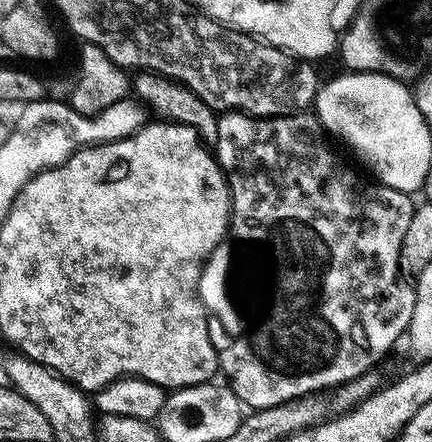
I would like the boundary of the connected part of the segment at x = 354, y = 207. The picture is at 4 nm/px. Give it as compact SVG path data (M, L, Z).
M239 112L221 113L217 120L218 140L214 145L214 157L224 172L228 182L228 195L232 201L230 215L230 234L237 243L253 242L268 253L270 261L276 265L272 274L272 303L268 306L268 315L260 327L257 325L251 332L237 337L228 347L219 351L220 370L225 374L227 385L231 386L245 407L252 410L264 410L270 404L268 394L272 396L299 396L313 392L324 392L329 389L328 374L333 383L345 381L346 376L364 374L377 365L376 361L408 332L410 316L414 316L414 300L416 287L405 280L400 273L400 253L402 252L402 236L406 236L406 228L410 225L410 216L414 209L413 195L403 194L389 186L382 186L367 177L359 178L350 167L324 143L326 131L317 120L315 113L297 112L280 114L277 118L254 118L251 114Z

